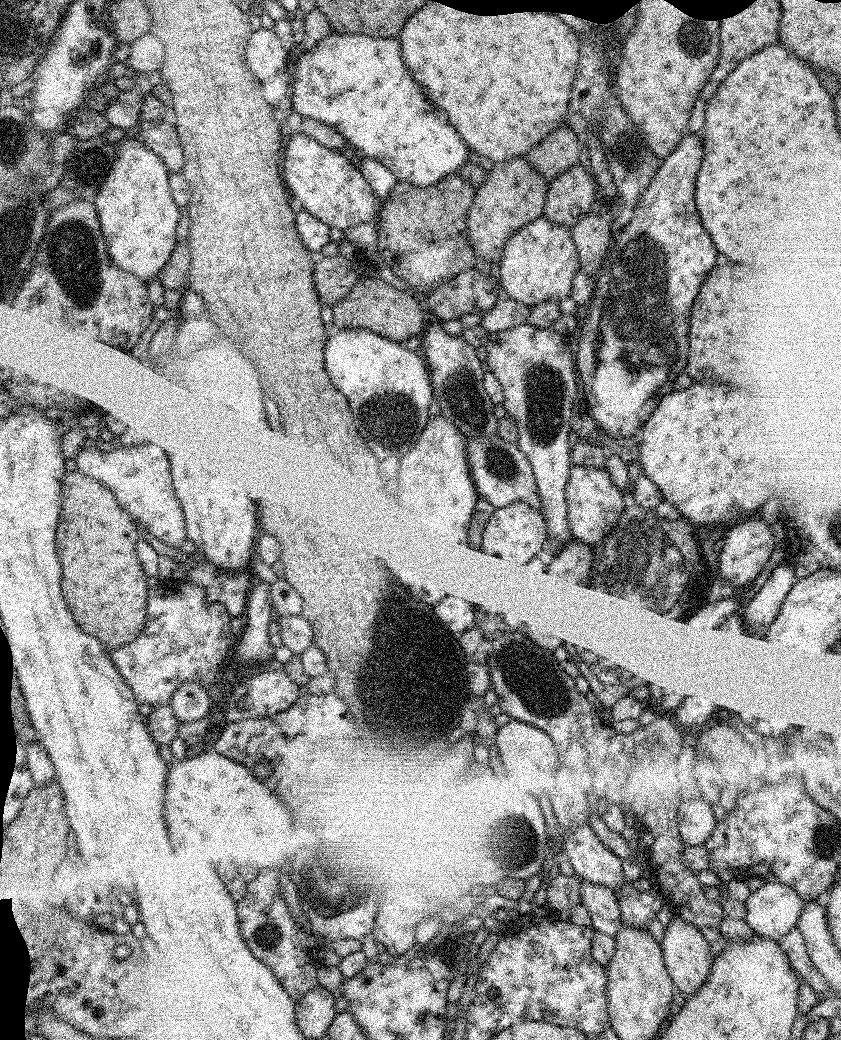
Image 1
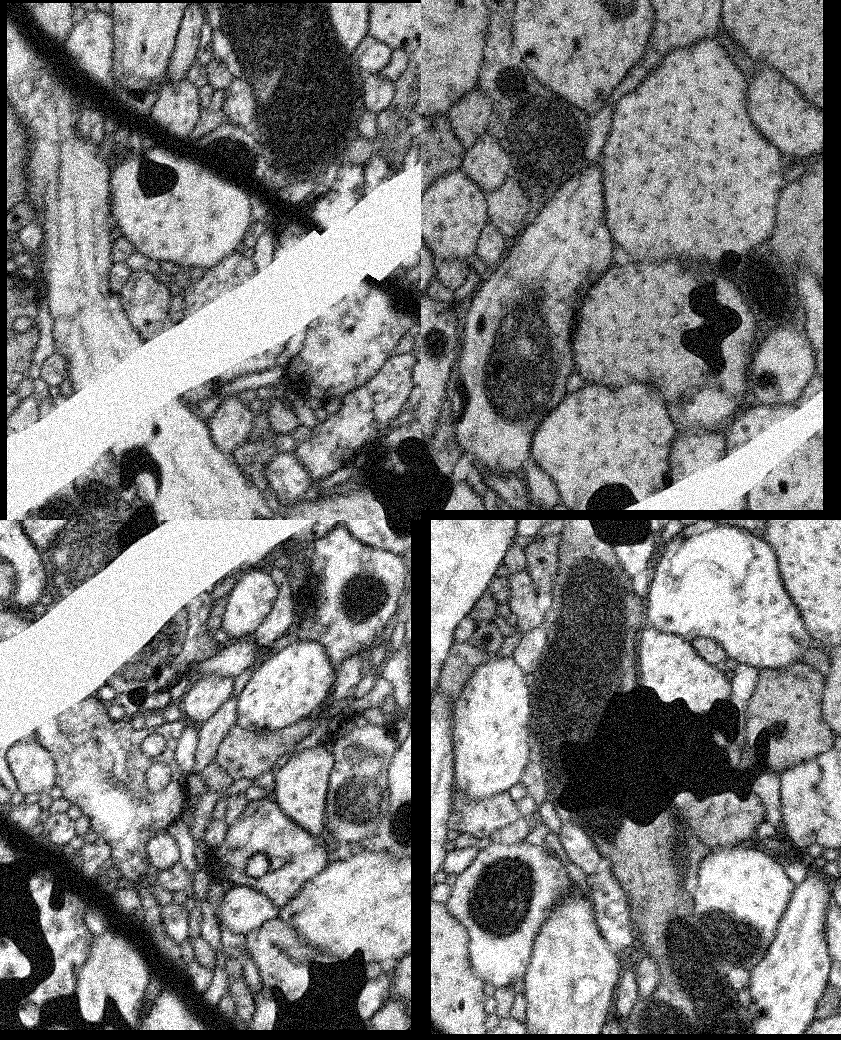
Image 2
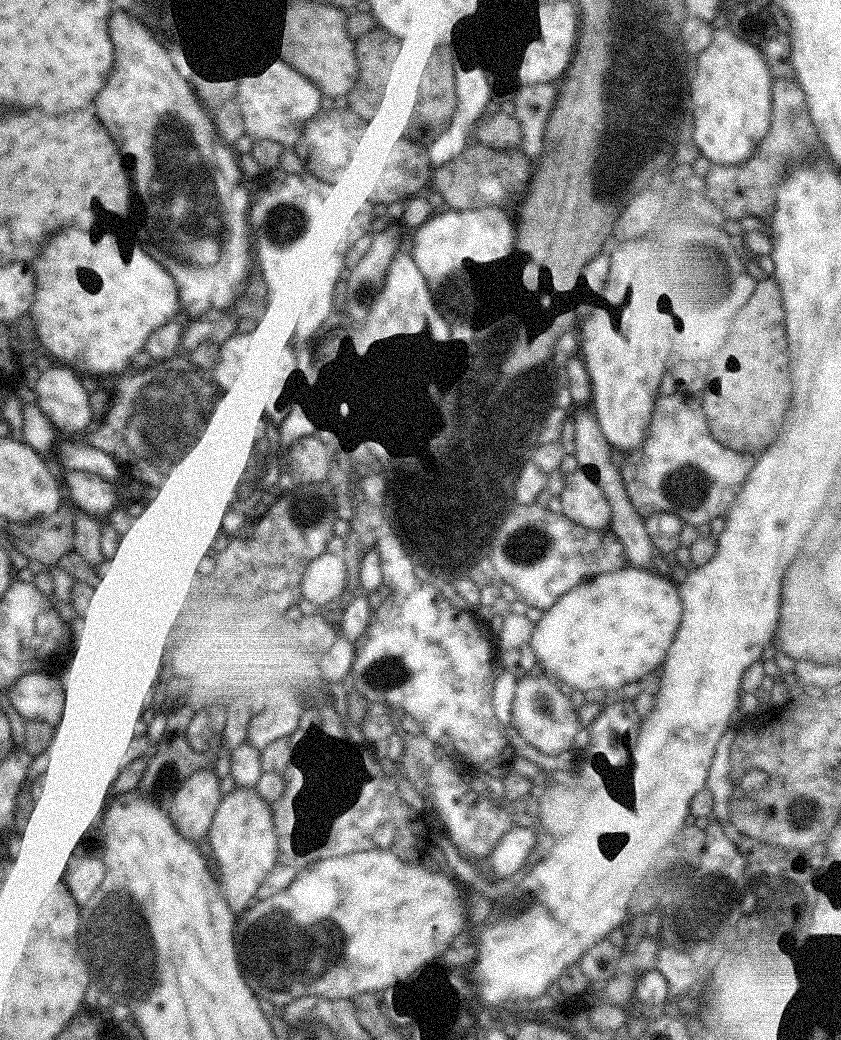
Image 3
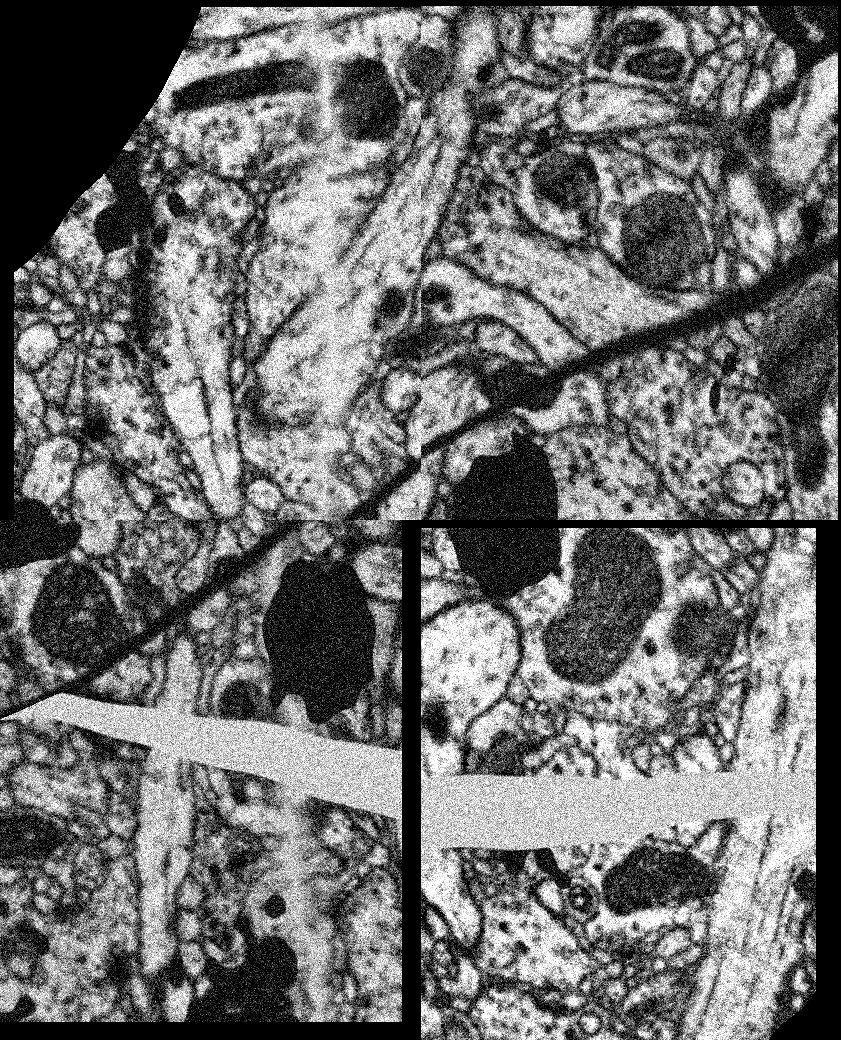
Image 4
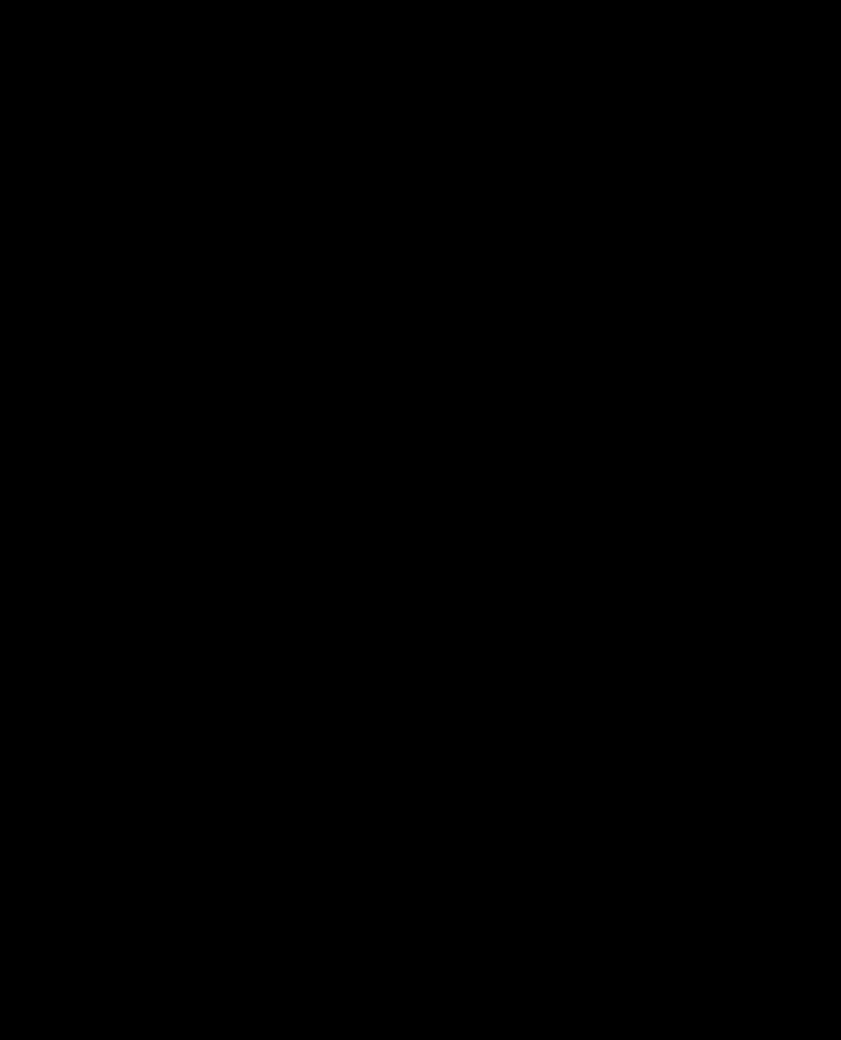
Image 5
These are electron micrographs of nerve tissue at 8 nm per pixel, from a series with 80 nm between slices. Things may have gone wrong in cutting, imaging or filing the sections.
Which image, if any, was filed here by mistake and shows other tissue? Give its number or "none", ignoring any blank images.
4

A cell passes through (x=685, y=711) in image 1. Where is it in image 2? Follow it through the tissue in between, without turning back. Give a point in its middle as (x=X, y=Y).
(x=202, y=699)

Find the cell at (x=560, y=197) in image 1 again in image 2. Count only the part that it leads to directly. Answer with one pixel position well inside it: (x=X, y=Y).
(x=487, y=163)

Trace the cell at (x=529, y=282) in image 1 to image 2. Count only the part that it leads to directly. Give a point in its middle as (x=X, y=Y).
(x=451, y=216)

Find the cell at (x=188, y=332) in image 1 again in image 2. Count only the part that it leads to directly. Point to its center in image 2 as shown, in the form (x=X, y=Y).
(x=581, y=851)

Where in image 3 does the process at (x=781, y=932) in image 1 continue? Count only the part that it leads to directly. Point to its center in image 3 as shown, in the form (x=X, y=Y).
(x=40, y=697)

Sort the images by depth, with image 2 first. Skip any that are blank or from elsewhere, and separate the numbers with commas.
2, 3, 1

